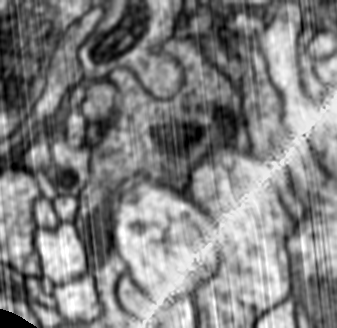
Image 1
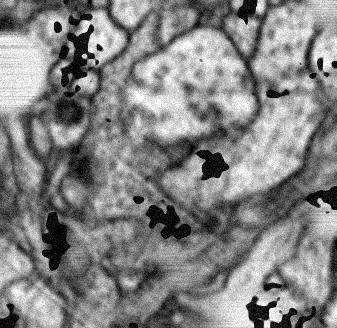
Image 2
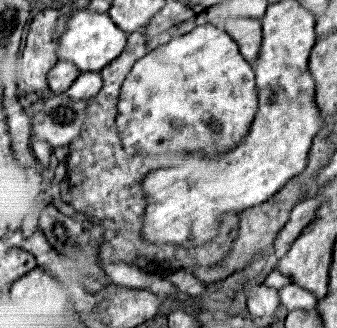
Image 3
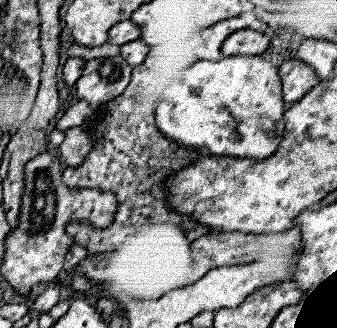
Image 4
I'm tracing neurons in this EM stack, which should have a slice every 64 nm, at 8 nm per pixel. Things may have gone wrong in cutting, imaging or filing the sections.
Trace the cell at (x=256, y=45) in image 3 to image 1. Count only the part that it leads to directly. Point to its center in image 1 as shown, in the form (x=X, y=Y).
(x=180, y=325)

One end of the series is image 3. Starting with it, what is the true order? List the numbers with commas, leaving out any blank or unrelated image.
3, 2, 4, 1

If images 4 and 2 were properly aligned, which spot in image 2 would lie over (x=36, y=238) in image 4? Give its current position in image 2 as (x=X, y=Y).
(x=87, y=292)

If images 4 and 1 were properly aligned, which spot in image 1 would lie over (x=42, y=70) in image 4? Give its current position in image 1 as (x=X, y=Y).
(x=18, y=124)

